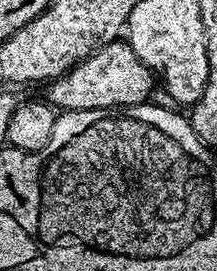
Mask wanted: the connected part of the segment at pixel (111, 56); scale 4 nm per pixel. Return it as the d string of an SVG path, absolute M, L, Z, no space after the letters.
M115 40L106 46L101 46L95 54L89 54L83 62L79 62L67 74L61 74L60 77L49 83L48 101L51 106L62 112L68 110L113 110L124 106L143 105L149 99L146 97L153 92L154 86L156 90L154 73L142 63L140 56L136 56L129 41Z

